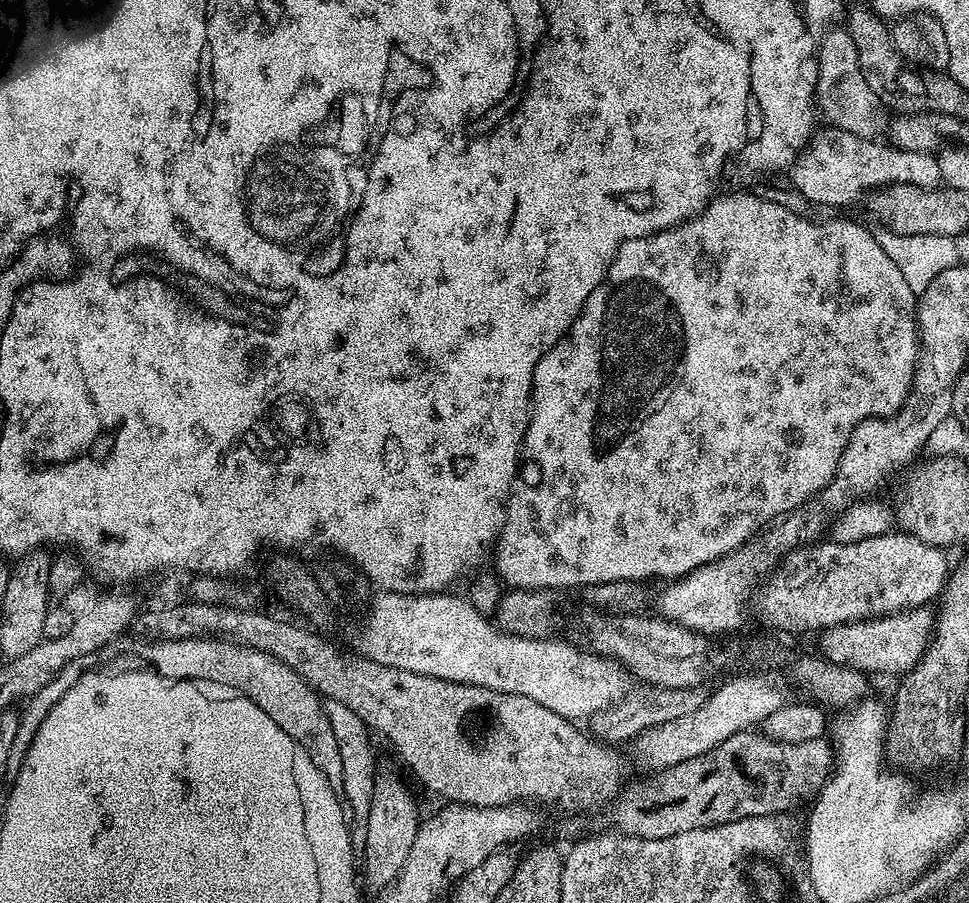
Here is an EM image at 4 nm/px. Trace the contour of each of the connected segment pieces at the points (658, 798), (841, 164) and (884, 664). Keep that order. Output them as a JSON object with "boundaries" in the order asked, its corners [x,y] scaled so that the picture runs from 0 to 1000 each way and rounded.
{"boundaries":[[[[778,808],[763,811],[727,837],[684,852],[676,858],[678,860],[675,864],[665,866],[650,877],[645,876],[633,891],[632,906],[643,925],[674,930],[764,909],[766,906],[807,904],[827,886],[836,886],[845,880],[861,852],[862,829],[853,816],[837,818],[835,822],[805,823]]],[[[850,140],[839,150],[834,157],[834,163],[826,169],[826,174],[817,181],[815,187],[816,207],[827,213],[830,220],[837,226],[854,230],[871,230],[882,221],[891,223],[897,215],[911,209],[917,204],[938,204],[948,208],[965,208],[971,203],[969,193],[969,179],[961,168],[940,168],[934,164],[927,164],[920,158],[905,157],[904,155],[891,155],[889,151],[882,151],[876,146],[870,146],[867,142]]],[[[958,671],[937,673],[934,678],[924,678],[917,682],[903,682],[897,687],[849,697],[849,725],[857,734],[867,735],[891,746],[909,744],[912,749],[928,751],[939,743],[958,719],[964,694],[962,676]]]]}

